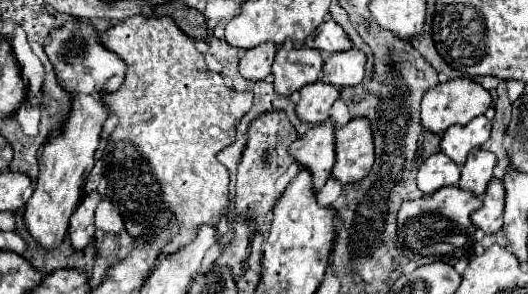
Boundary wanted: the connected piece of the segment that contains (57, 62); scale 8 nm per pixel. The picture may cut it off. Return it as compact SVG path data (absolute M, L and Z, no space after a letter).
M85 21L65 23L63 27L55 29L51 33L51 41L45 47L45 53L51 59L61 85L73 95L73 111L65 121L59 137L49 137L49 141L39 149L39 179L31 199L27 201L23 219L27 231L41 249L57 249L61 239L67 237L69 227L71 245L75 251L81 251L95 237L95 207L101 201L97 191L83 197L85 175L89 167L93 167L101 125L107 119L107 107L101 101L101 91L115 91L121 87L125 77L125 63L99 43L99 33Z

